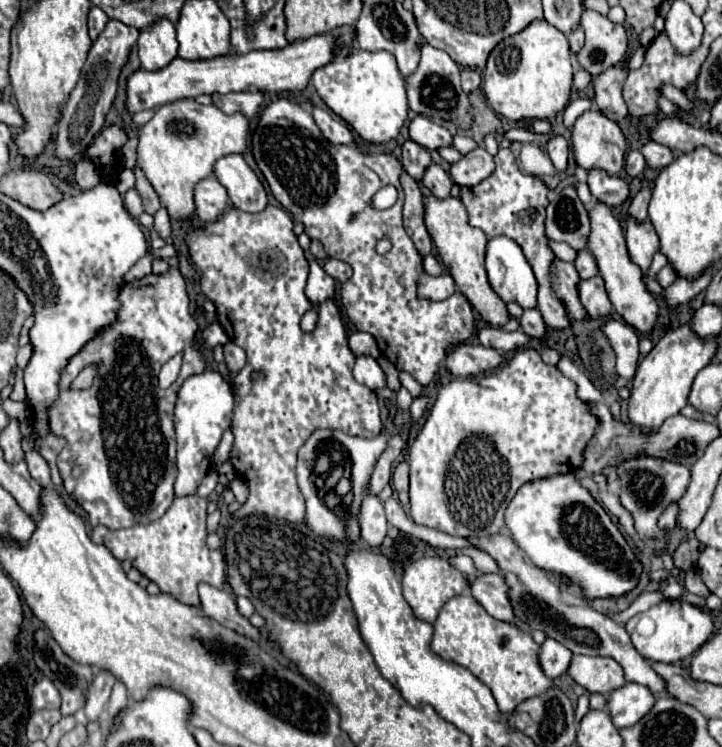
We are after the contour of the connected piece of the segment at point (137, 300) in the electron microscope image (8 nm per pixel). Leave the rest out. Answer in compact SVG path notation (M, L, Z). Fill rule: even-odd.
M172 266L166 274L148 274L140 280L124 284L120 290L120 300L120 322L114 322L108 330L102 330L92 342L88 342L88 346L84 346L84 350L80 350L80 354L76 354L76 358L72 358L72 362L68 362L60 378L60 398L50 408L50 432L68 440L66 448L58 456L58 470L64 480L64 490L88 514L92 528L102 524L110 530L132 528L136 522L152 524L172 506L172 486L176 480L176 436L172 424L174 402L184 378L206 368L204 354L196 342L198 326L188 312L190 300L178 268ZM176 354L182 354L180 374L170 388L162 390L158 386L158 372L162 364ZM94 362L100 362L102 366L92 388L78 392L70 390L70 384L78 372ZM72 450L76 450L76 454L80 454L80 462L84 462L84 478L80 478L80 482L72 482L72 478L68 478L68 454L72 454Z

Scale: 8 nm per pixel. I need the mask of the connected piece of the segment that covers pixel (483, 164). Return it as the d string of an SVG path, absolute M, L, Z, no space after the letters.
M476 148L474 152L466 154L460 162L450 166L450 176L458 186L472 188L484 178L488 178L494 172L494 168L494 158L484 148Z

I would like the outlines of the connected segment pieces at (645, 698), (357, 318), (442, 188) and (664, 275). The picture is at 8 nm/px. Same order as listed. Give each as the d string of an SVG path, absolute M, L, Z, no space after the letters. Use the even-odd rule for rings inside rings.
M628 682L624 688L608 694L608 712L616 728L634 726L644 718L644 714L648 714L648 710L652 710L654 704L656 696L646 686L634 682Z
M276 100L262 112L252 134L252 154L268 180L270 192L296 222L304 224L304 232L322 242L330 258L352 266L354 276L342 284L340 296L354 326L372 334L380 354L398 370L408 372L420 384L430 384L446 360L446 352L474 334L474 312L460 290L442 302L418 296L422 256L402 226L402 164L390 154L364 158L352 146L330 144L312 114L290 100ZM388 184L398 188L398 202L388 210L372 208L370 198ZM380 238L392 242L388 254L376 252Z
M432 164L426 174L424 174L424 180L422 184L432 192L432 196L436 196L438 200L444 200L450 196L450 188L452 188L452 180L450 176L438 166L438 164Z
M666 264L666 266L658 272L656 280L660 282L660 286L662 286L662 288L668 288L668 286L676 280L676 272L672 270L672 266L670 266L670 264Z

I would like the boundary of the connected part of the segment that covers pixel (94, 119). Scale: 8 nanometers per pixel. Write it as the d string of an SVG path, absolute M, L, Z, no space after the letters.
M110 20L104 32L96 38L88 52L88 60L82 68L82 76L76 84L76 88L70 94L70 100L66 102L60 122L58 122L58 136L56 136L56 156L60 160L72 160L76 154L82 154L88 144L94 140L94 136L102 130L106 112L110 110L116 92L118 92L118 76L128 62L132 46L138 42L140 32L132 26L126 26L118 20Z

